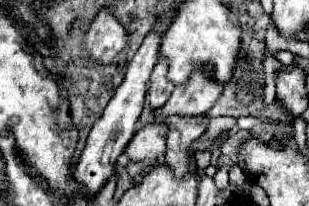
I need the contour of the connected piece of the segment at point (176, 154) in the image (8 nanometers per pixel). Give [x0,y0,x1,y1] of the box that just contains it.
[163,115,209,177]

